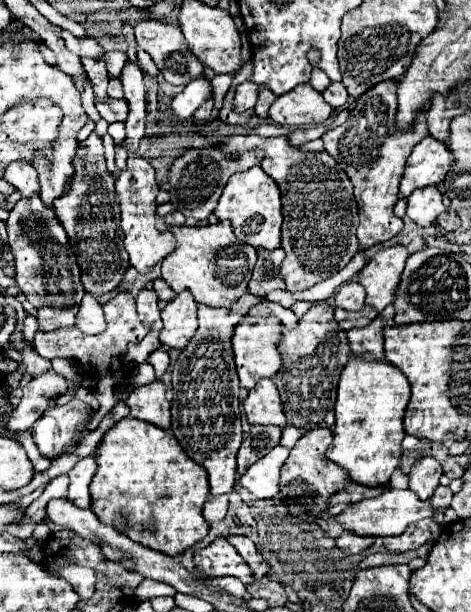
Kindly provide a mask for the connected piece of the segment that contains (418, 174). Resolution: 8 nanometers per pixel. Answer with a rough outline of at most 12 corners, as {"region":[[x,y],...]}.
{"region":[[426,136],[408,156],[398,196],[442,182],[454,154]]}

